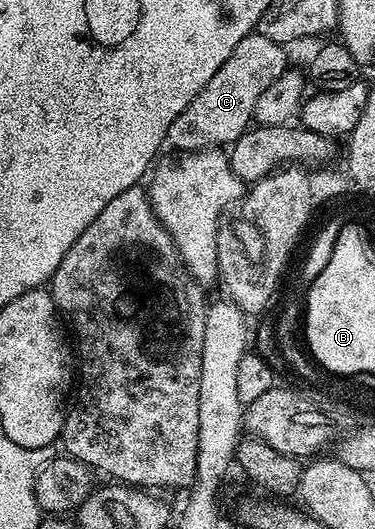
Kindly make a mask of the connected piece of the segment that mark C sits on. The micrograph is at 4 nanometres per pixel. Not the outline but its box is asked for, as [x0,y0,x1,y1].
[167,32,289,152]

